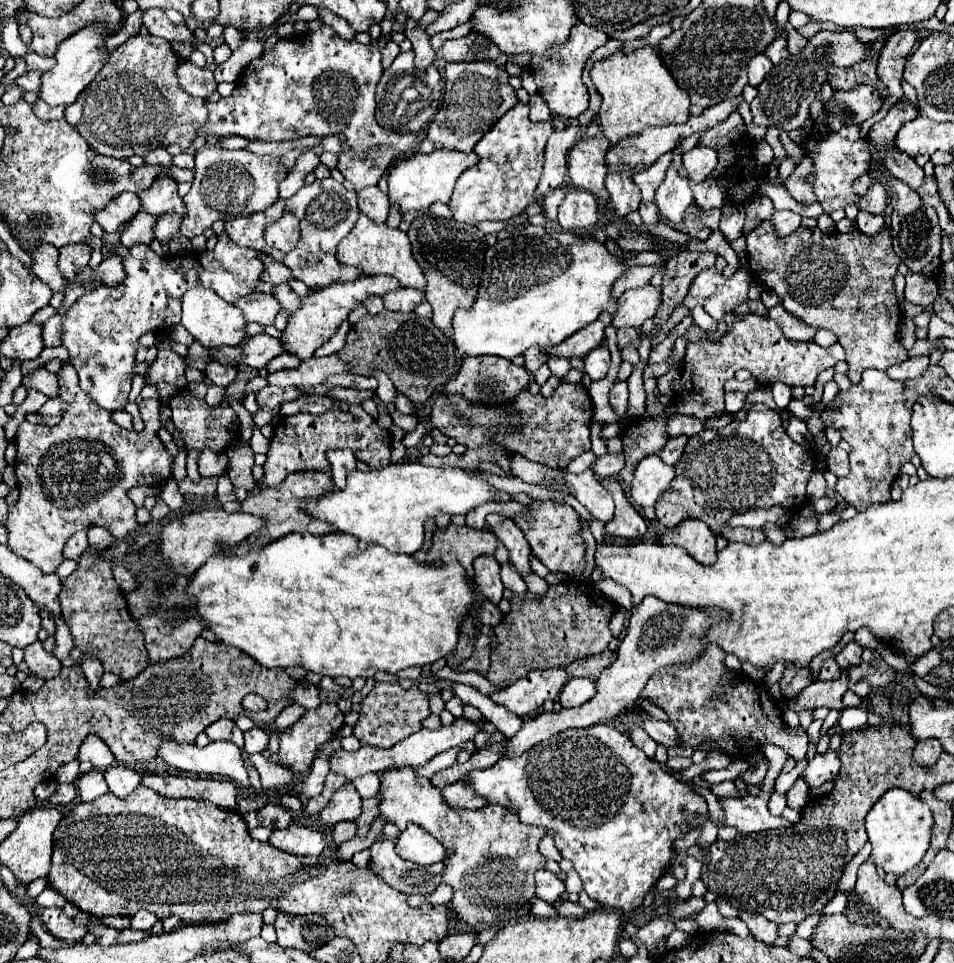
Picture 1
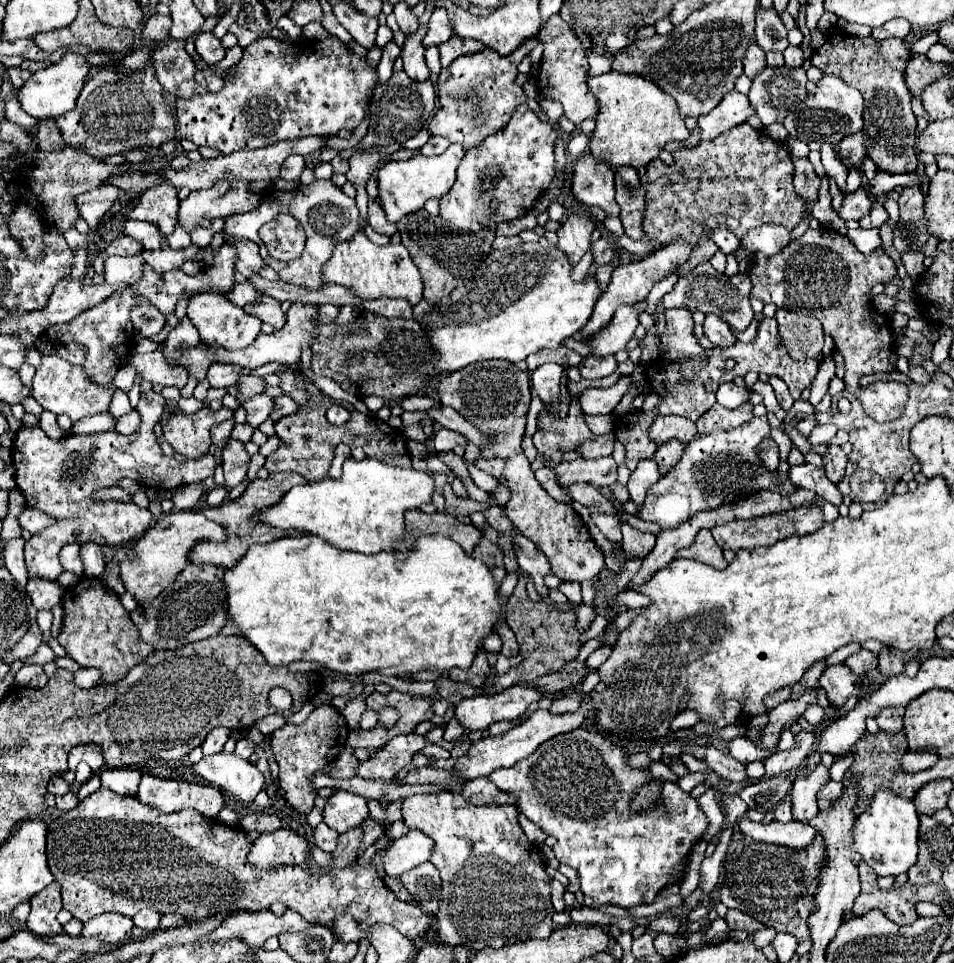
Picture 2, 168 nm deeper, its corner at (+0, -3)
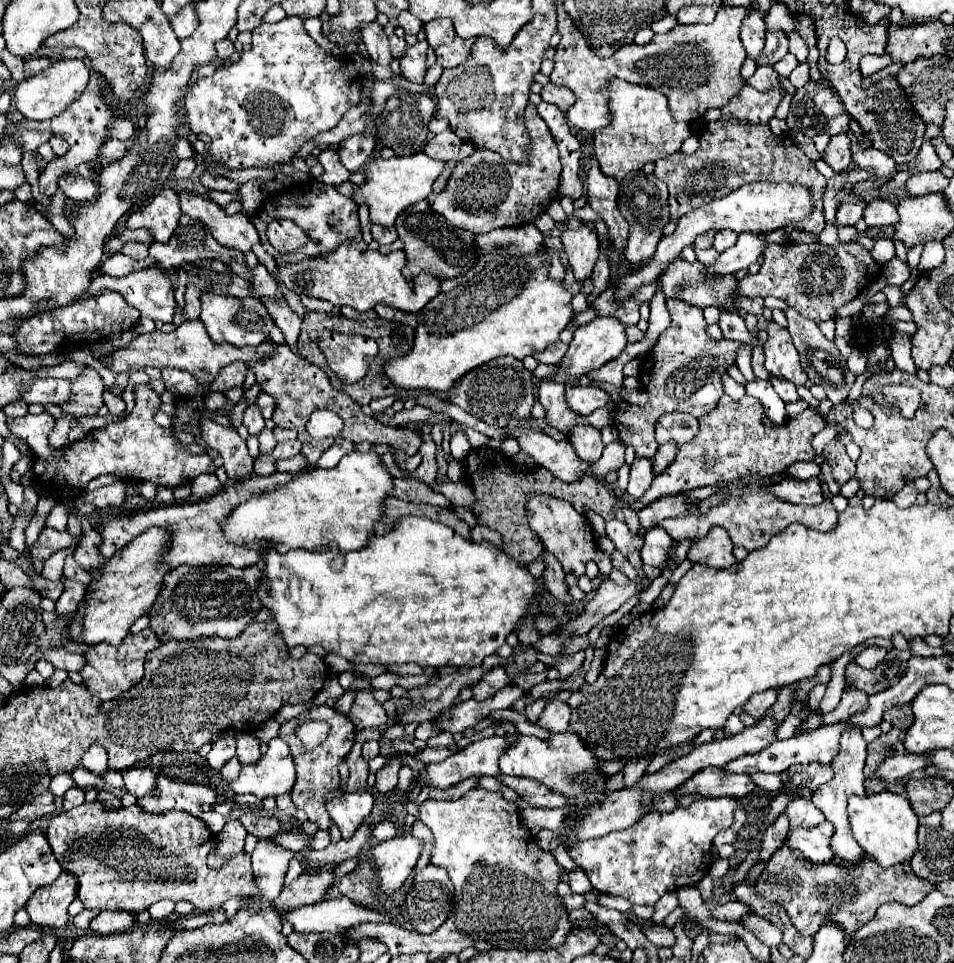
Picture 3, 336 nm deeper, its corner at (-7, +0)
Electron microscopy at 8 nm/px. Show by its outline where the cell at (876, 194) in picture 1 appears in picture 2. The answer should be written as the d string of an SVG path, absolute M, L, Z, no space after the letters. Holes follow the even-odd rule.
M859 188L857 192L851 192L845 196L839 218L843 220L861 220L863 216L869 214L871 208L871 196L867 188Z

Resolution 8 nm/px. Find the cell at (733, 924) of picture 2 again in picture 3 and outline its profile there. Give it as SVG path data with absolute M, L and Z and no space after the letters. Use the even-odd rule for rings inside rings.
M730 901L730 903L724 903L724 905L718 905L716 909L712 909L712 917L714 919L720 919L720 921L740 921L740 917L744 917L750 909L740 903L740 901Z

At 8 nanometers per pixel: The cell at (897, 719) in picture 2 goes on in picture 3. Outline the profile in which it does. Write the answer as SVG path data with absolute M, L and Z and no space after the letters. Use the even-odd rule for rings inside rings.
M898 705L898 707L890 709L888 713L884 713L884 721L892 723L898 729L908 729L914 721L914 715L910 711L910 705Z

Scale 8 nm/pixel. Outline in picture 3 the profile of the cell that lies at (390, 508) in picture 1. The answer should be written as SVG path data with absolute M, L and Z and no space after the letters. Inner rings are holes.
M352 451L344 455L338 467L334 469L314 467L310 471L302 471L300 475L292 477L292 481L278 485L274 491L264 491L260 495L250 497L248 501L240 503L238 509L232 509L230 515L224 521L220 521L220 527L228 541L232 541L234 545L246 545L258 551L260 555L264 555L262 547L266 547L266 551L274 549L278 553L288 553L298 547L302 549L326 547L332 541L338 543L342 553L348 553L364 547L368 539L374 535L374 525L380 521L384 513L384 497L388 497L390 489L392 489L392 477L382 467L380 455L376 455L374 451L368 453Z

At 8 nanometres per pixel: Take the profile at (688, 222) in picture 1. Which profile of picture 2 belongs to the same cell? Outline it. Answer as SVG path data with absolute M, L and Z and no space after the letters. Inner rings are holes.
M747 122L733 126L729 132L723 132L715 140L699 142L693 148L681 148L673 152L673 158L675 162L671 168L681 176L667 176L667 166L659 158L647 164L647 174L643 176L643 186L649 196L643 230L655 242L669 244L677 238L689 240L689 236L693 234L693 224L701 224L705 236L711 236L717 224L733 226L733 232L737 238L743 238L747 230L769 222L783 224L789 230L793 230L807 210L805 202L793 190L793 162L787 148L771 140L767 134L753 130Z

